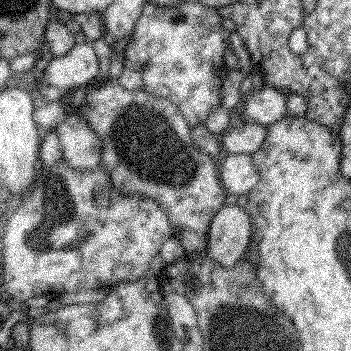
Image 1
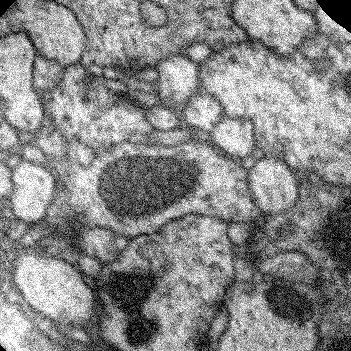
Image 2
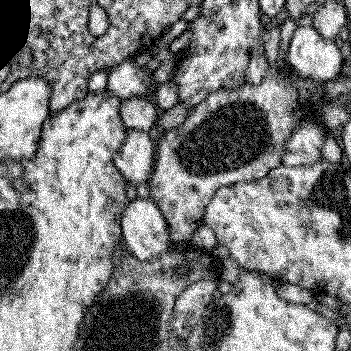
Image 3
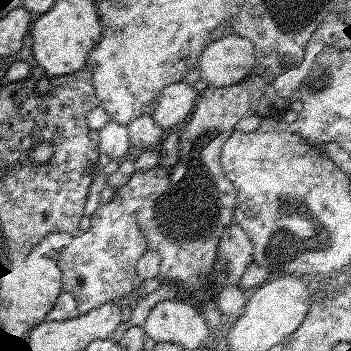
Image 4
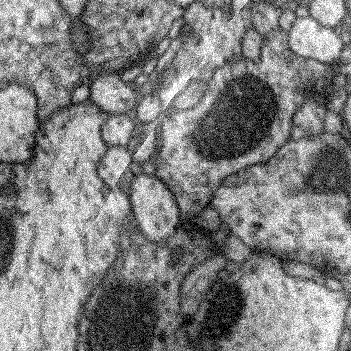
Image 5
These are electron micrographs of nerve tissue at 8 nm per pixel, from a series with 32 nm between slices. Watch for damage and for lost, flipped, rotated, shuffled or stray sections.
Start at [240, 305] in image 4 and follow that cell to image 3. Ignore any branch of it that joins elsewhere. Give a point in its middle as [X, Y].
[332, 116]

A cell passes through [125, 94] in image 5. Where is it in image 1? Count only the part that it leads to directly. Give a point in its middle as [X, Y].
[266, 106]

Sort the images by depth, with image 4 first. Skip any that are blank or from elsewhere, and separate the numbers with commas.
4, 1, 3, 2, 5

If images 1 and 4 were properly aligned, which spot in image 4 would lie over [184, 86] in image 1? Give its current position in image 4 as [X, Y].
[115, 226]

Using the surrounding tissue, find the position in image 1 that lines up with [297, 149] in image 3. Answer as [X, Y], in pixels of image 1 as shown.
[83, 147]

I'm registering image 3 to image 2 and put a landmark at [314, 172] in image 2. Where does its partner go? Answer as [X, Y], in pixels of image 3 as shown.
[112, 257]

